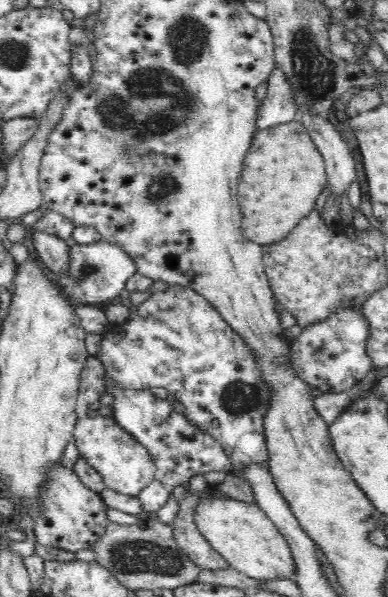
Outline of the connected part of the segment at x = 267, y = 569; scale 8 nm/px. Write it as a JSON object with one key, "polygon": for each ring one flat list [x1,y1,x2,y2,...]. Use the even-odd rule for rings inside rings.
{"polygon":[[205,499,196,513,199,532,213,549,235,568,251,579,287,578,295,581,296,565,291,548,279,529,256,504,241,503,235,499]]}

